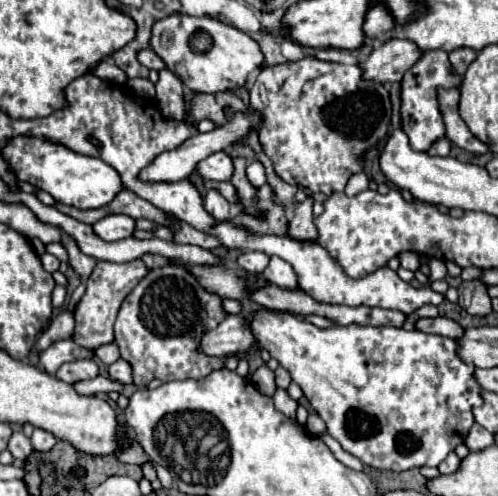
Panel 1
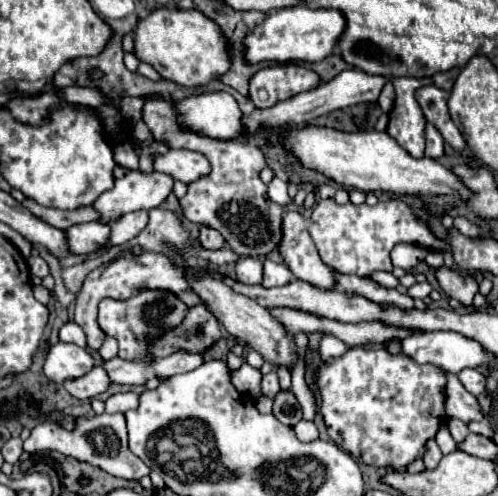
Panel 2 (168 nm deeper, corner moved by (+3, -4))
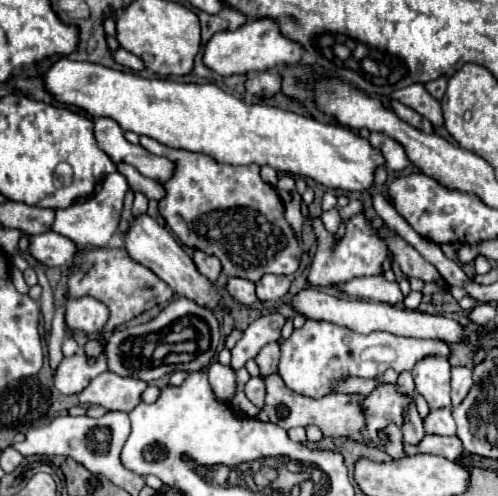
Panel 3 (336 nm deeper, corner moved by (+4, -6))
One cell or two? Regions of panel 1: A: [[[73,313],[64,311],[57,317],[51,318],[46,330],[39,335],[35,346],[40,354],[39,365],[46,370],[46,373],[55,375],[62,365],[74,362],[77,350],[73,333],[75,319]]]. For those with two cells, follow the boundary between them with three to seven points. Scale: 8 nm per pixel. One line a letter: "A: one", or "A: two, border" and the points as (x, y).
A: two, border (72, 338), (54, 340), (40, 354)

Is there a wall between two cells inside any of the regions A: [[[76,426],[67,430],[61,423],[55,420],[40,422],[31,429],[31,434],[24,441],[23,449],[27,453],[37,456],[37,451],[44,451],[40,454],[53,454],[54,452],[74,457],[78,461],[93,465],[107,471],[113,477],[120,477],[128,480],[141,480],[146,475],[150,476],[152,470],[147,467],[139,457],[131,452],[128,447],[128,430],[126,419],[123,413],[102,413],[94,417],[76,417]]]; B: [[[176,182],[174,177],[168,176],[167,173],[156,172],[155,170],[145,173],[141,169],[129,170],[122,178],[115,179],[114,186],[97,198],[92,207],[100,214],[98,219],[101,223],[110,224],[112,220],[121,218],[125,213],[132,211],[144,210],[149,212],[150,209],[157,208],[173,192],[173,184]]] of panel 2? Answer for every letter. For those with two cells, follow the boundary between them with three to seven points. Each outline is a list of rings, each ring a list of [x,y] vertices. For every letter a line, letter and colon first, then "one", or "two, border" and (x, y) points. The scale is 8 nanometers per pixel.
A: one
B: one

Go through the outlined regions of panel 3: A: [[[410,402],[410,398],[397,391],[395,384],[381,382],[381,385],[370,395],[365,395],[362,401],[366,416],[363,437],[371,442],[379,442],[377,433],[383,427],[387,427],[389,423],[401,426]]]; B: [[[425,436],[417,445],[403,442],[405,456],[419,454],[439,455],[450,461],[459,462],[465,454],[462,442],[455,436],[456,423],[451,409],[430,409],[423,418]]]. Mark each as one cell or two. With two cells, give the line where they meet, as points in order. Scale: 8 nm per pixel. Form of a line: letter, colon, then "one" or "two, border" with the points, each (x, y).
A: one
B: two, border (425, 434), (440, 434), (454, 436)

